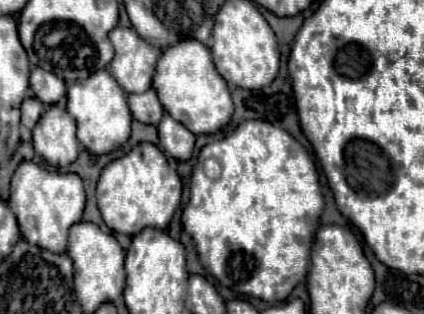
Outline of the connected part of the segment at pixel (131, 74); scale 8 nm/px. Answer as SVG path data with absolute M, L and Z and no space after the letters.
M117 26L111 30L109 40L115 48L115 58L109 66L111 76L127 94L149 90L155 72L157 50L143 42L133 28Z

